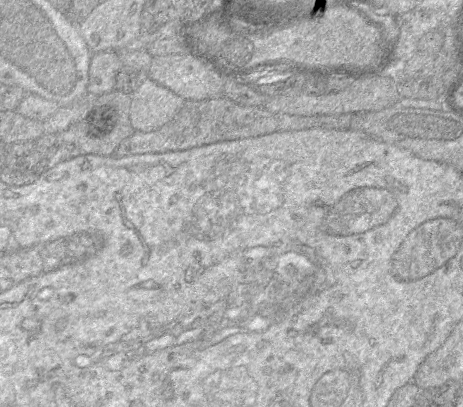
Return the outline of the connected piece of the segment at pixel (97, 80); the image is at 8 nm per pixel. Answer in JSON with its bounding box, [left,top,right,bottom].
[88,51,122,97]

